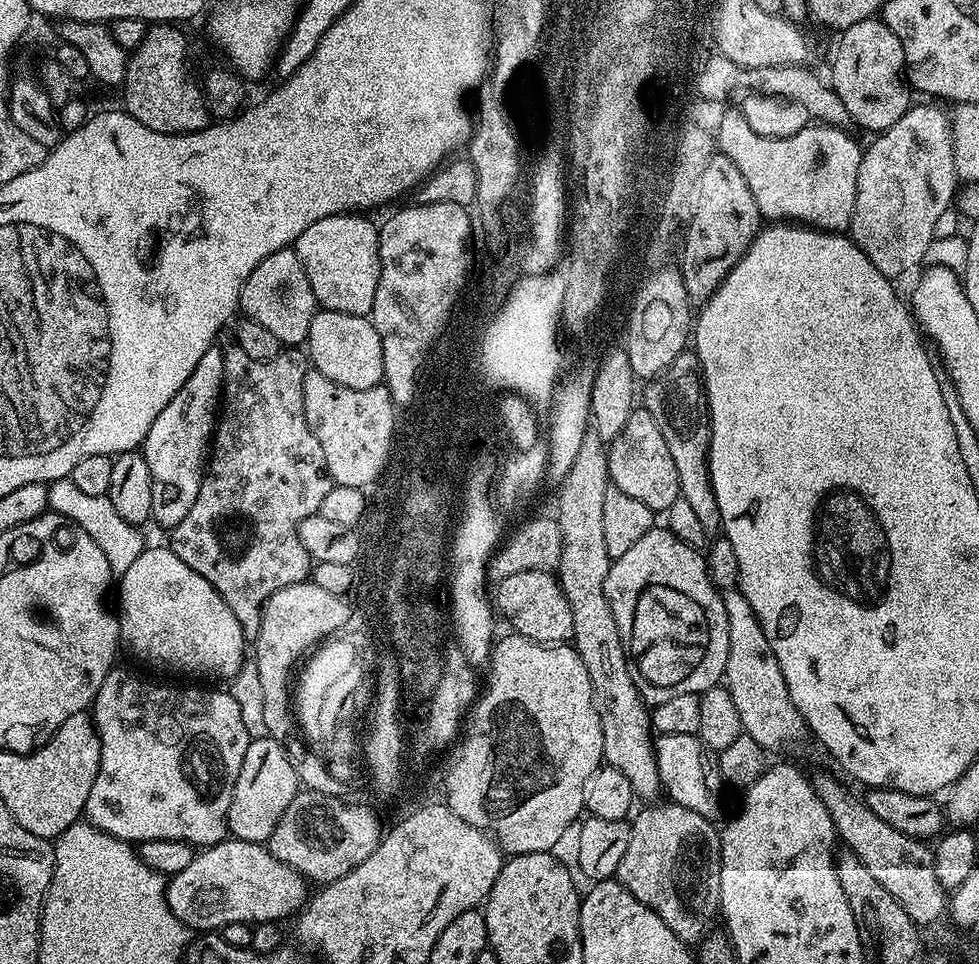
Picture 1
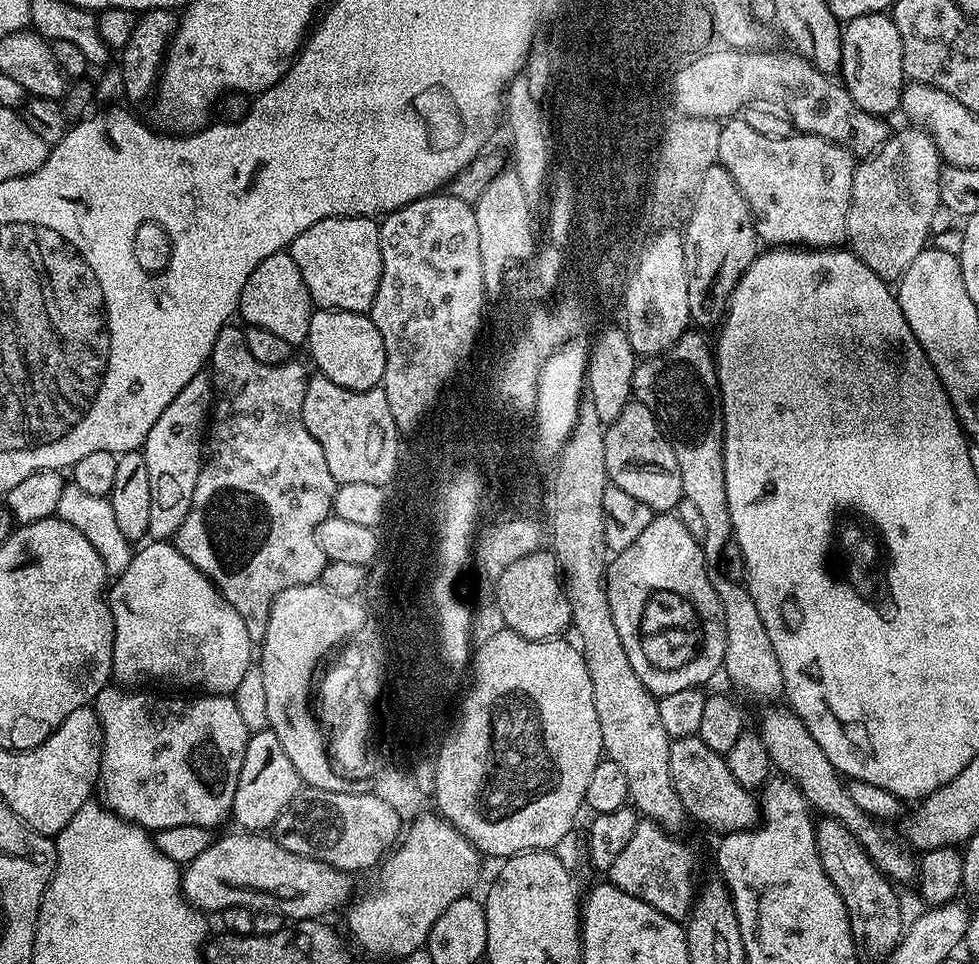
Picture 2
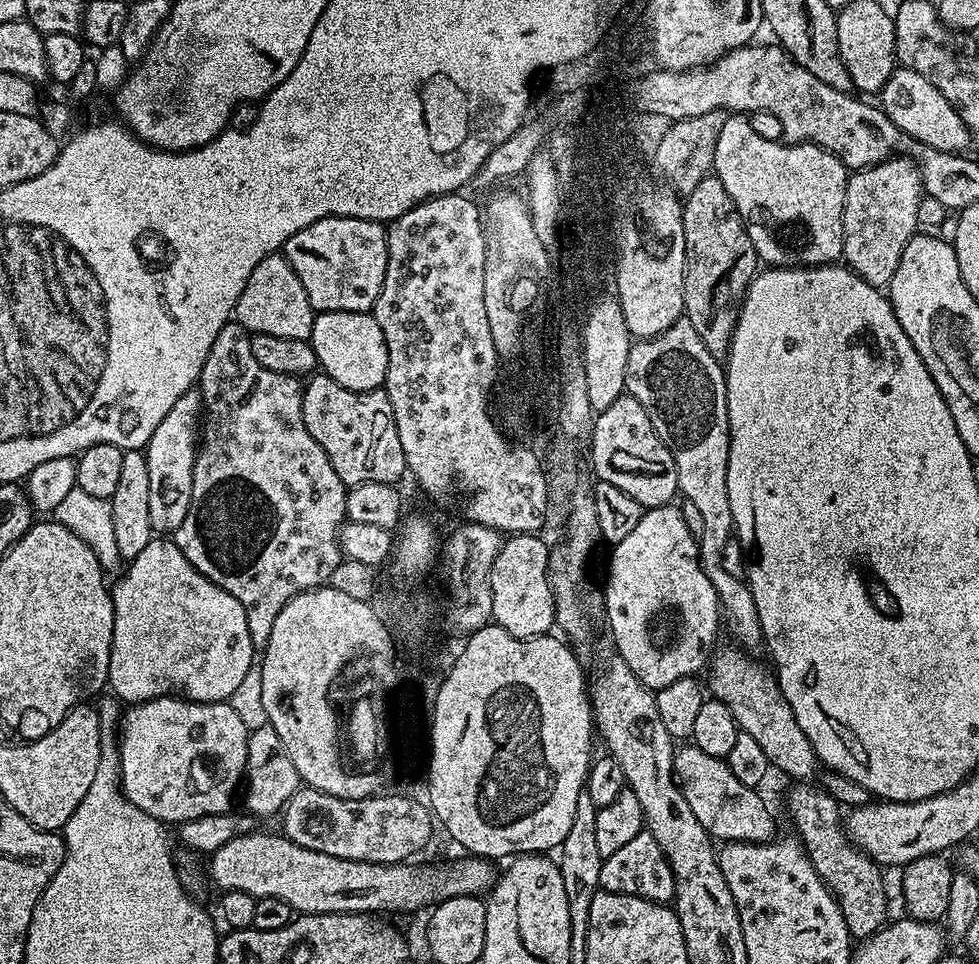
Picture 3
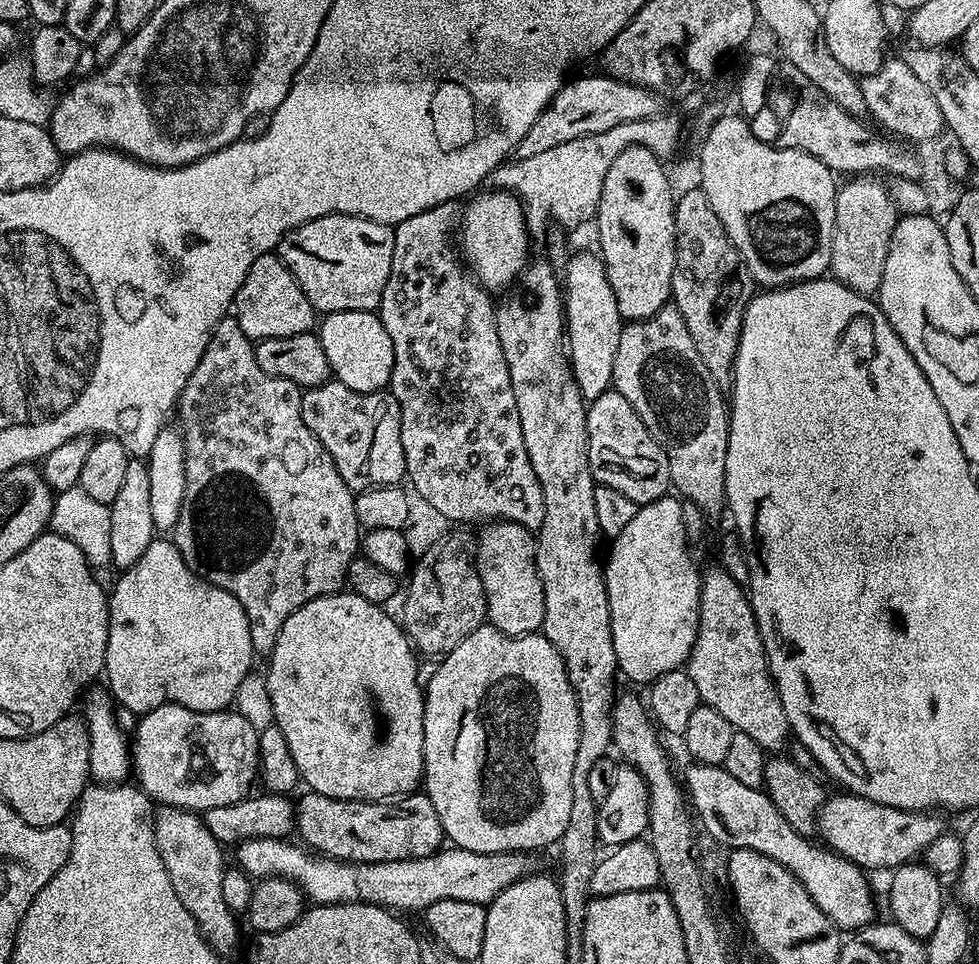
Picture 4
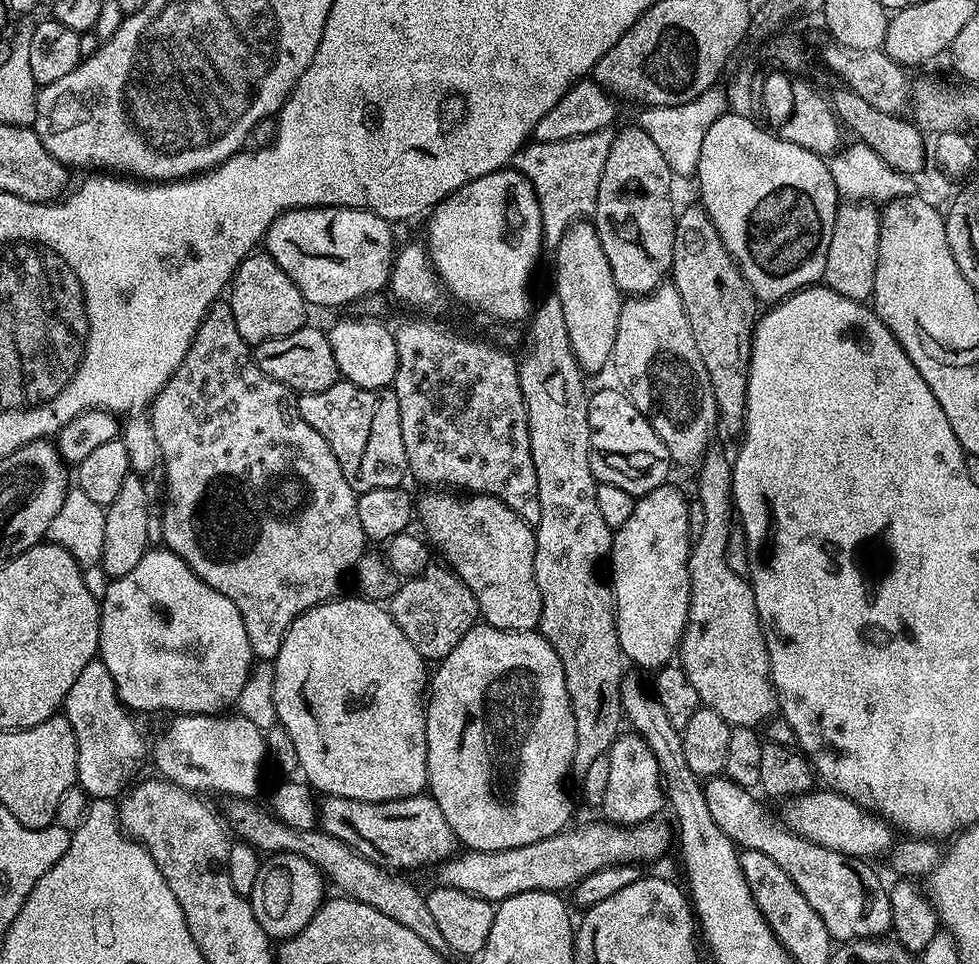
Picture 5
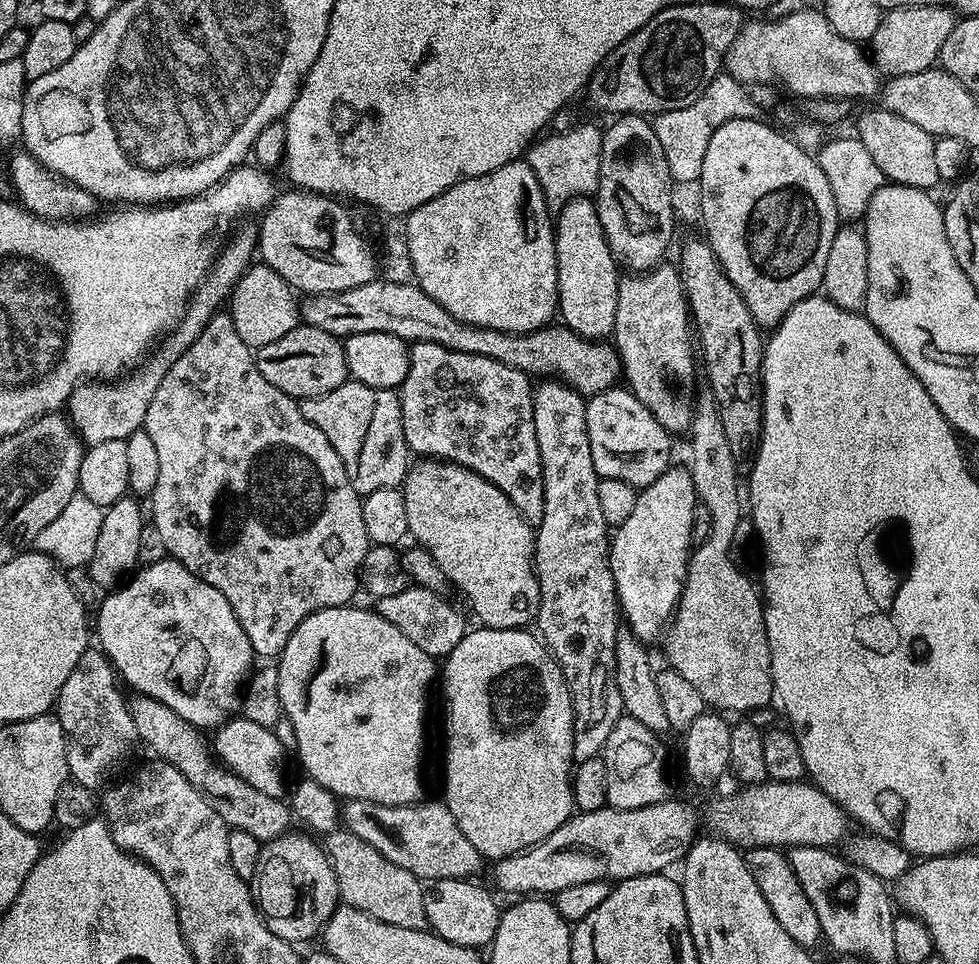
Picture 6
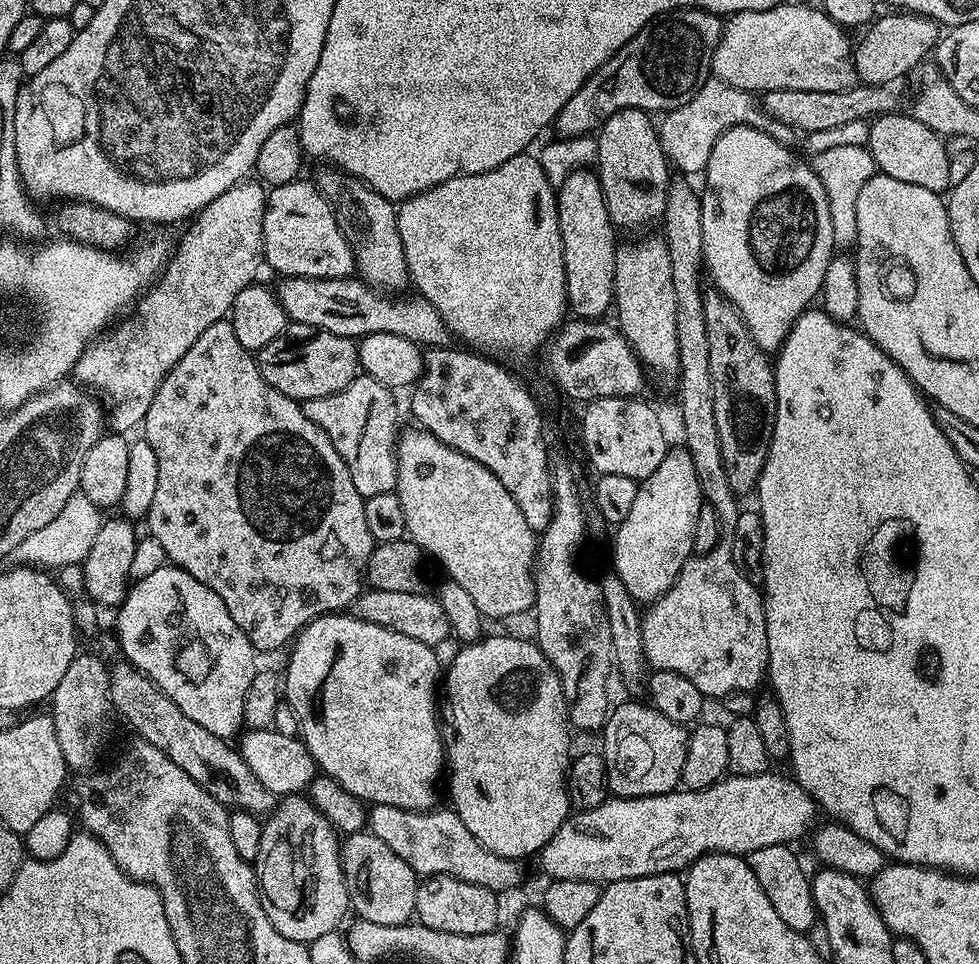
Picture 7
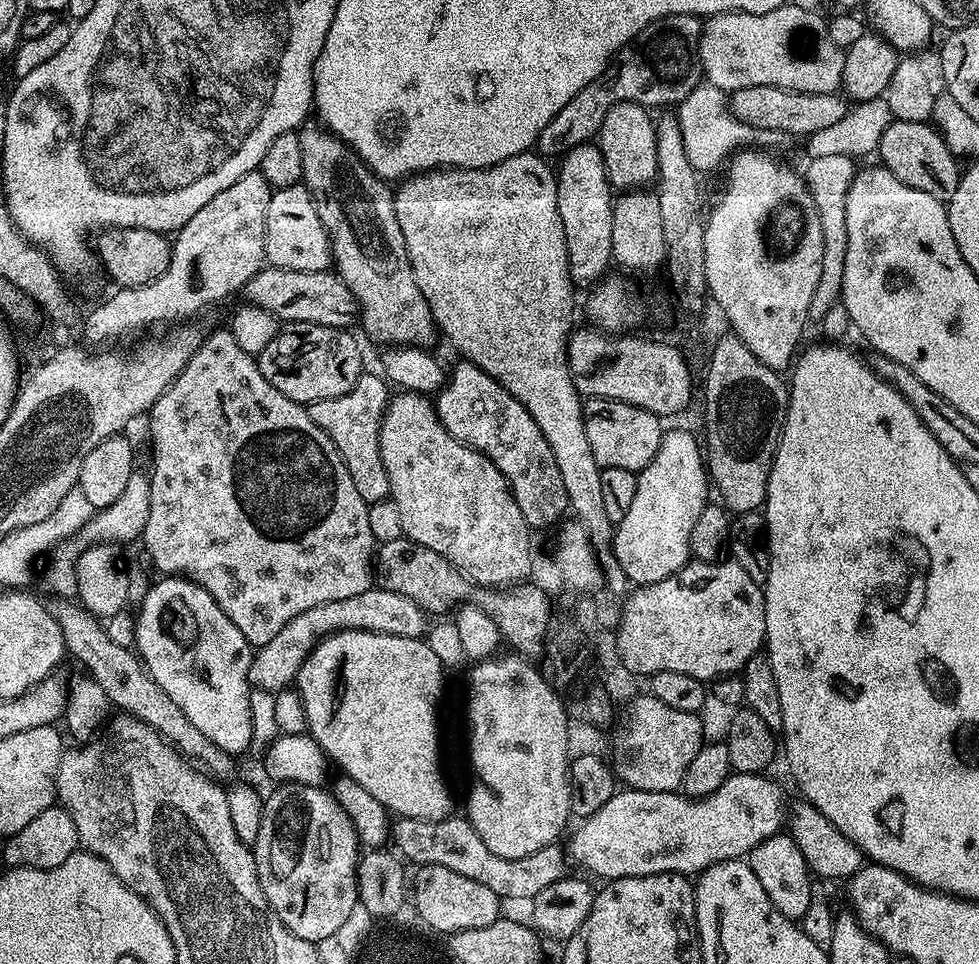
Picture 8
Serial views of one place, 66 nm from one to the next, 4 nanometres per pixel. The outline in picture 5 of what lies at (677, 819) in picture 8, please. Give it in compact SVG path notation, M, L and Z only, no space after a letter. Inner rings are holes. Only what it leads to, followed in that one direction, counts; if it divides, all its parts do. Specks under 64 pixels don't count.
M813 790L802 796L791 797L783 805L785 808L784 812L782 811L782 823L794 834L818 846L826 846L826 850L838 850L847 856L861 858L883 857L894 843L893 825L883 816L876 815L840 792L823 791ZM653 818L631 826L607 822L584 824L581 828L572 826L550 838L542 838L542 842L530 842L530 846L518 846L514 850L464 850L439 865L439 883L445 888L466 890L466 894L474 894L478 898L493 902L505 900L514 894L526 894L530 890L568 890L582 878L614 864L658 859L667 850L668 843L671 840L673 843L674 840L673 829L668 829L662 821L663 819Z

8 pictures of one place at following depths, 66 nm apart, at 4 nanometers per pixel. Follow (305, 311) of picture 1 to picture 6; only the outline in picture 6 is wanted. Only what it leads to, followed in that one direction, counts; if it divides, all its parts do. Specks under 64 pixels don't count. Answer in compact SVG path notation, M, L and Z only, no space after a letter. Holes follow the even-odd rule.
M253 263L244 276L232 289L230 297L230 315L234 318L234 327L242 337L242 342L253 350L262 346L270 346L270 342L278 342L278 338L286 338L290 330L301 323L302 308L298 303L297 293L280 277L269 264Z

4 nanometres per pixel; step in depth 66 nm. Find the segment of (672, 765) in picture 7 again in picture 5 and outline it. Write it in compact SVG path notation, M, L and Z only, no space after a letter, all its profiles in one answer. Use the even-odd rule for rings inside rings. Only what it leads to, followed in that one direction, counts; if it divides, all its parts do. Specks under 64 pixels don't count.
M618 735L606 753L610 762L610 783L606 785L606 798L602 805L602 813L604 812L603 819L609 824L621 826L641 824L647 820L659 817L661 815L660 807L665 807L666 804L666 793L660 778L660 767L650 750L650 746L646 746L644 739L638 735L627 735Z

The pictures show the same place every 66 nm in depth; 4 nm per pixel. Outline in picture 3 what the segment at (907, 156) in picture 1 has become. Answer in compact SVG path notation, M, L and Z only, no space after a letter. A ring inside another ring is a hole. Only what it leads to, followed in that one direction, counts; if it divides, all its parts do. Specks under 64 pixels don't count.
M893 157L874 167L857 169L851 173L846 186L846 198L843 199L842 228L843 254L845 265L856 272L868 285L876 288L887 287L892 280L894 270L901 260L902 250L908 245L909 238L917 233L919 220L918 206L923 200L924 191L918 167L908 157Z

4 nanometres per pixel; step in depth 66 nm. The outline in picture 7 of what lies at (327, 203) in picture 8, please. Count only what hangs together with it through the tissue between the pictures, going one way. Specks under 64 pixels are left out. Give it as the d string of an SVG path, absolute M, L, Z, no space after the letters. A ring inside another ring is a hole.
M331 166L323 170L325 172L320 177L315 177L314 183L328 200L332 211L336 213L338 226L352 245L359 279L385 294L396 294L407 289L410 277L402 250L402 238L396 225L397 205L382 194L378 194L370 185L364 184L346 172Z

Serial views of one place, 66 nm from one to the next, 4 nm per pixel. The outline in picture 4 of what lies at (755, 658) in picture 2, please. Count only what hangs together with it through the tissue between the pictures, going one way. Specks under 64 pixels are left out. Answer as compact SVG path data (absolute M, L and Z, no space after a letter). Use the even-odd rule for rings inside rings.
M666 306L650 318L633 320L621 327L618 354L614 354L612 388L622 394L630 406L634 406L646 430L650 430L653 438L662 445L667 454L673 489L681 497L695 502L705 515L712 516L720 510L722 512L726 504L725 462L730 408L725 393L724 396L720 393L723 392L721 384L712 377L710 370L706 370L706 362L702 362L698 355L694 338L690 338L690 330L686 330L686 322L678 309Z

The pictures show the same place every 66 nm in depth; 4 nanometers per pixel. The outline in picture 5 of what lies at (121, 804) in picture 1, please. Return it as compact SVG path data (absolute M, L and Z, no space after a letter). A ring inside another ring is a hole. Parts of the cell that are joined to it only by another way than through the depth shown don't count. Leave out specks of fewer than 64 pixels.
M176 714L171 717L168 729L156 740L156 768L161 777L184 788L187 792L221 792L224 798L252 798L260 788L260 771L266 760L266 736L261 728L254 726L246 717L233 714L194 716Z

